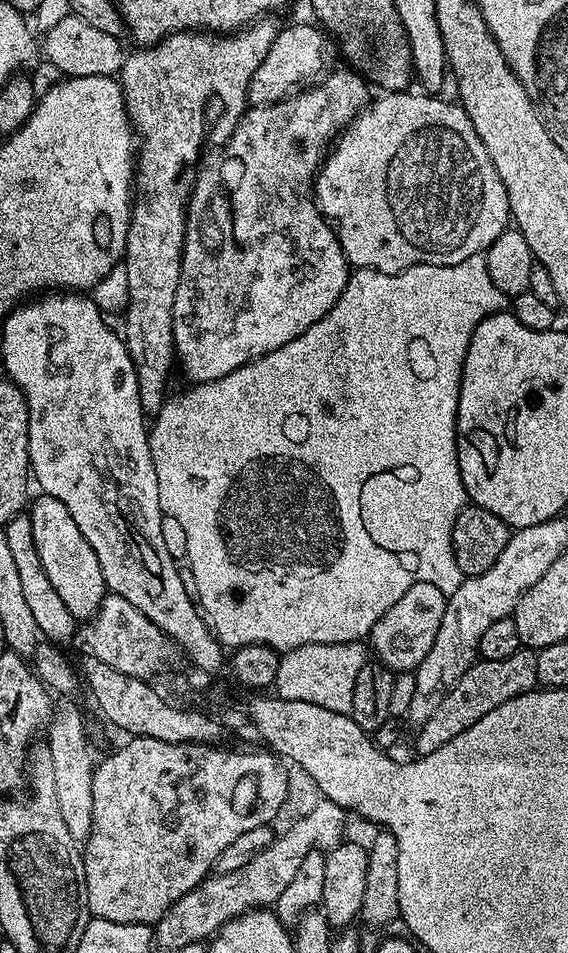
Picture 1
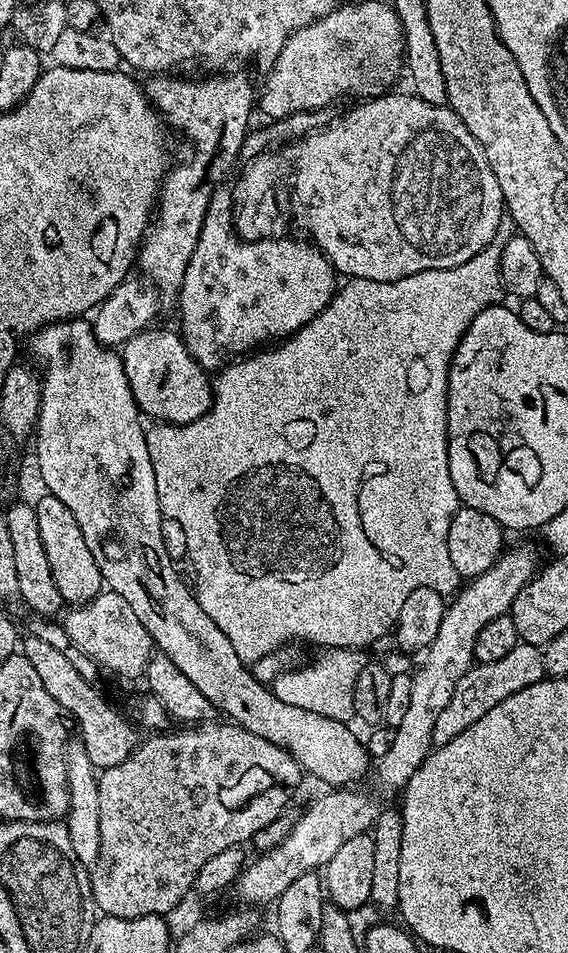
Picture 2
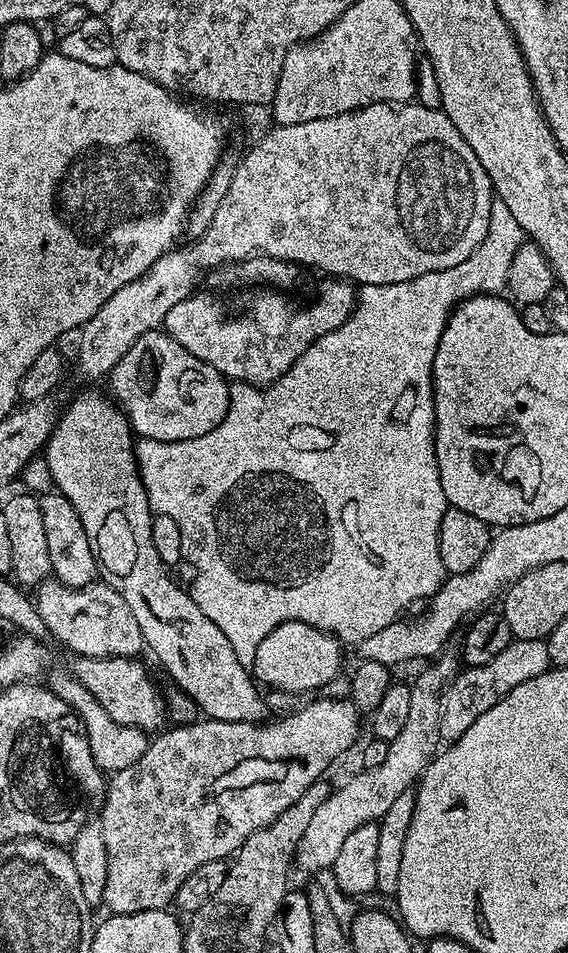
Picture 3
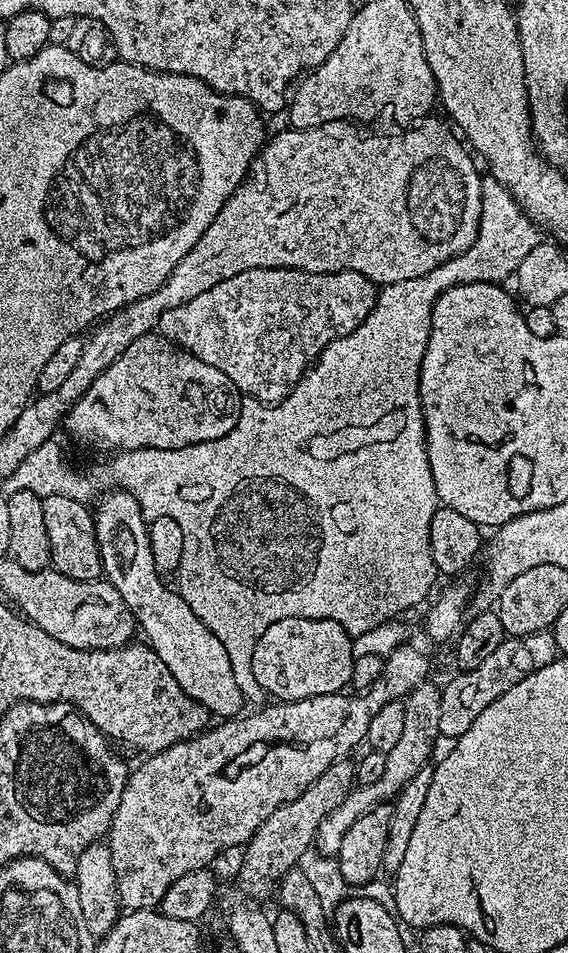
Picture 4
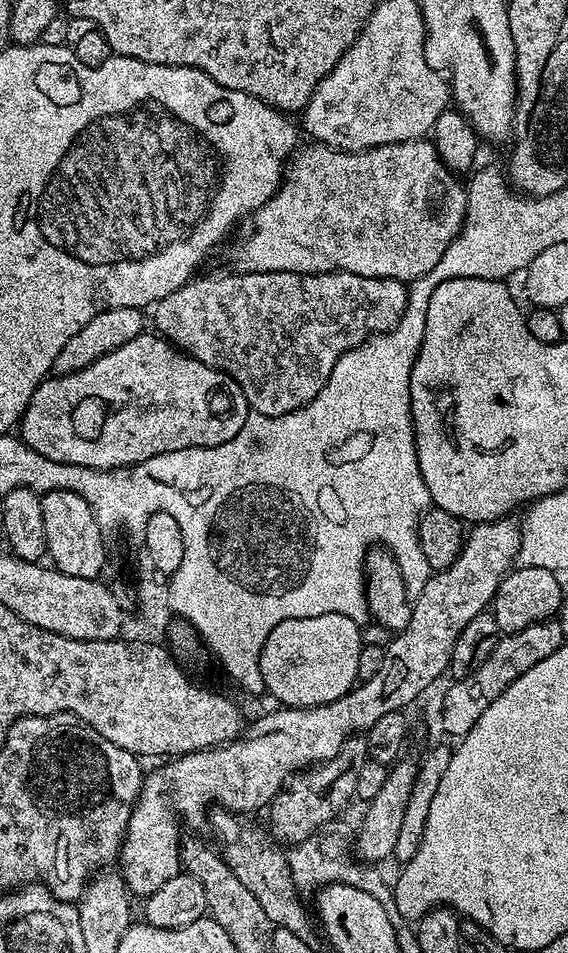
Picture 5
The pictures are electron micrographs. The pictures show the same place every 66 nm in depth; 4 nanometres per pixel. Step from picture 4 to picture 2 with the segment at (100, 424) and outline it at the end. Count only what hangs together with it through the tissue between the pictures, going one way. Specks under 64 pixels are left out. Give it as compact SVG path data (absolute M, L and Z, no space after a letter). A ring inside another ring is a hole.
M156 327L134 334L134 338L122 346L126 378L145 417L153 416L153 421L165 424L189 424L212 409L213 381L206 369L188 353L179 331L167 332Z

